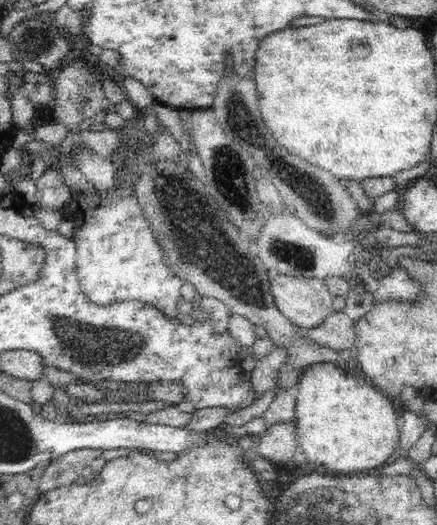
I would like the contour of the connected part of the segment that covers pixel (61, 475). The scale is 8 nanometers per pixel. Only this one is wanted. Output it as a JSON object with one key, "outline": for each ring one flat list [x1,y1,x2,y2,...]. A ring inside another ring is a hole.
{"outline":[[78,449,71,450,48,463,42,480,40,481,40,494,76,482,86,465,100,456,104,450]]}

